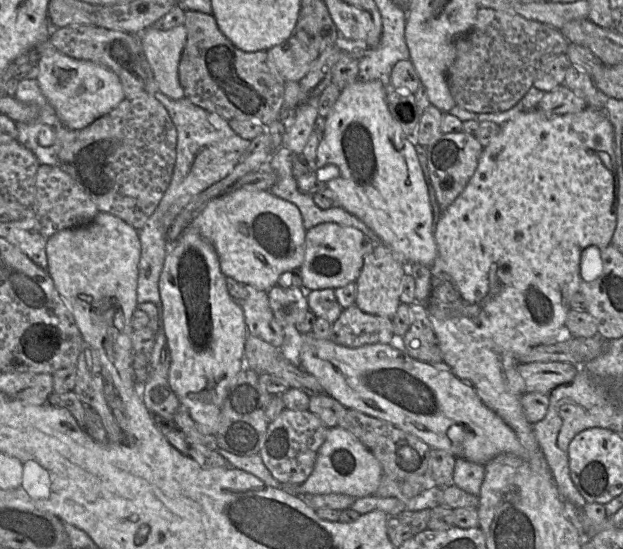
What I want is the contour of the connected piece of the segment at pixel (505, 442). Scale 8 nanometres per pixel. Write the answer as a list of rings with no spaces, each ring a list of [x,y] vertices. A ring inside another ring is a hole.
[[[310,333],[303,334],[299,366],[318,380],[324,394],[336,399],[345,408],[389,422],[415,435],[431,449],[444,450],[455,458],[483,466],[503,453],[526,458],[526,452],[512,428],[481,401],[472,385],[457,377],[443,361],[428,363],[416,360],[400,350],[398,344],[346,347],[329,339],[317,339]]]

